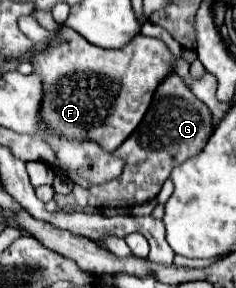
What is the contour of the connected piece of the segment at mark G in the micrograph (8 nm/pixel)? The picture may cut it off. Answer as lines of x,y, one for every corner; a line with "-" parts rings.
169,75
163,85
159,85
153,103
141,123
141,127
115,151
123,157
127,167
119,179
103,183
89,189
89,205
93,207
135,207
151,201
159,195
165,179
175,165
189,157
195,157
209,137
213,135
213,119
209,107
199,101
187,83
179,75

